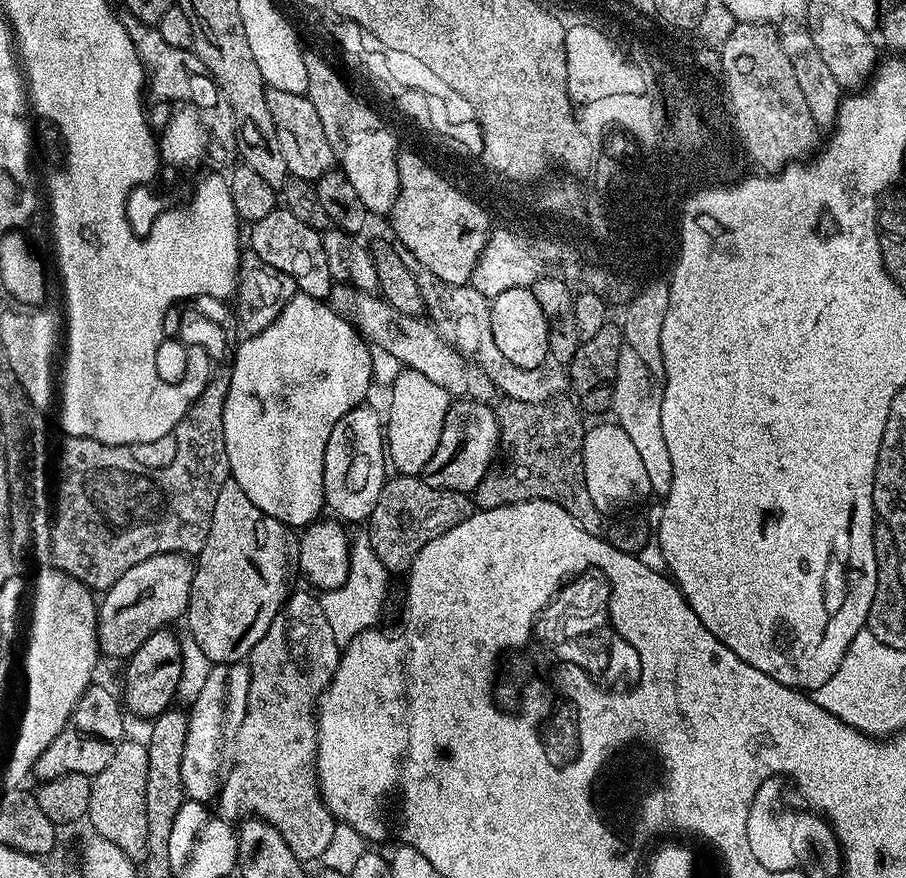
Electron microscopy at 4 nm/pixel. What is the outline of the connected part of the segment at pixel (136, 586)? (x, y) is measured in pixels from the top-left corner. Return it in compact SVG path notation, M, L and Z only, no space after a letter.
M183 552L154 554L154 558L146 558L146 562L130 566L114 586L106 589L104 600L102 596L99 601L96 636L100 640L101 653L105 657L133 656L150 634L172 626L179 616L181 619L188 611L193 578L193 561Z

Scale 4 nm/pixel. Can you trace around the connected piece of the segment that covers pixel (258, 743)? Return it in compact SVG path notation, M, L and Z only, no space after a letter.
M293 591L278 610L270 630L262 634L258 646L254 646L250 657L250 698L246 702L246 718L234 738L230 753L231 764L225 775L220 794L214 801L215 811L229 822L240 822L256 817L278 829L286 838L286 846L302 862L319 861L330 843L338 823L332 811L324 805L320 796L320 781L316 778L316 751L318 730L316 717L318 701L334 678L340 665L342 645L334 638L330 622L322 610L319 599L311 591Z

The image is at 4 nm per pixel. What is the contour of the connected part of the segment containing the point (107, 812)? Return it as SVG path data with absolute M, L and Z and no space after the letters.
M126 738L118 746L114 758L110 758L106 770L102 770L96 776L91 777L92 789L90 790L90 802L87 813L87 823L92 823L91 831L97 836L107 838L114 842L122 854L126 854L131 860L140 862L148 855L146 850L146 770L150 770L150 758L148 746L143 739L132 740Z

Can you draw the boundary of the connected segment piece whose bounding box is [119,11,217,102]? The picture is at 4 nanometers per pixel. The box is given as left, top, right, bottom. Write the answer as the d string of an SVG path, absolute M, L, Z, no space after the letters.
M121 11L119 18L126 34L130 34L131 41L134 42L140 61L143 62L151 91L153 88L158 97L170 100L169 102L196 102L199 101L200 92L217 91L215 79L192 49L167 45L154 26L142 23L140 19L134 18L134 14Z

